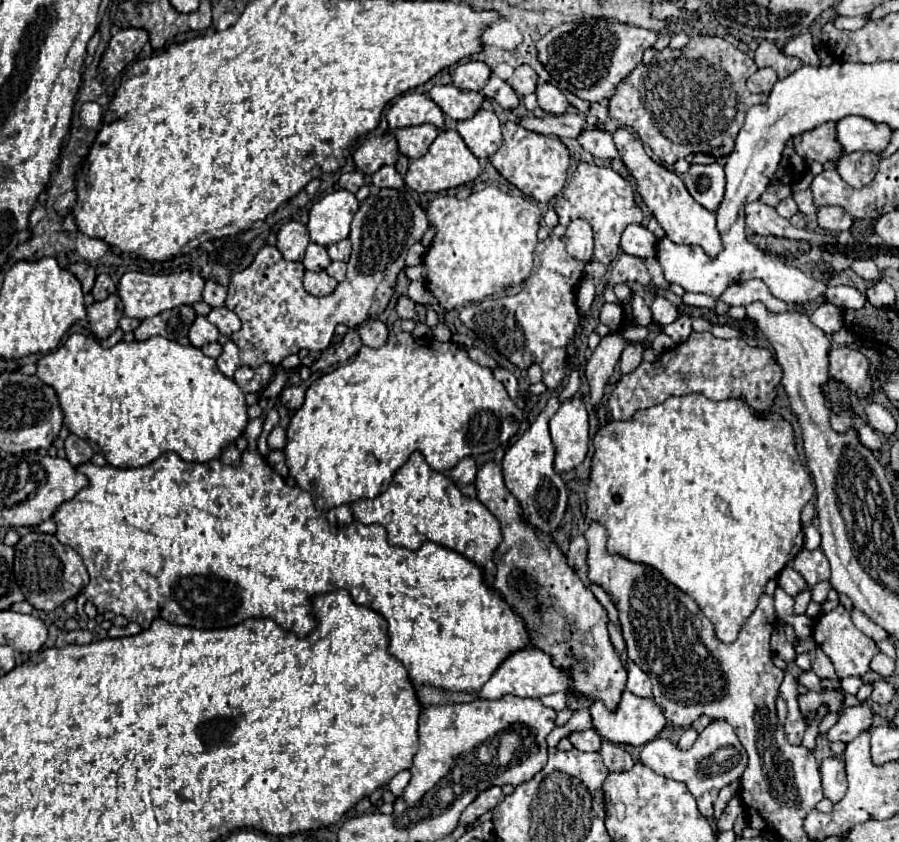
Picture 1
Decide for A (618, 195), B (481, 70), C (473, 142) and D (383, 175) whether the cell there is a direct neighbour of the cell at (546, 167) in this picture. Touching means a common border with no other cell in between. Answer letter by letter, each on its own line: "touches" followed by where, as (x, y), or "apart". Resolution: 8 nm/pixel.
A: touches (563, 186)
B: apart
C: touches (501, 142)
D: apart

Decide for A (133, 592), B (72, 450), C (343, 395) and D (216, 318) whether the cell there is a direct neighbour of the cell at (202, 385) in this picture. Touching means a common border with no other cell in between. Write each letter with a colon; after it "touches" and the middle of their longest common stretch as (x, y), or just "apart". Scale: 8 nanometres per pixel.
A: touches (158, 457)
B: touches (84, 440)
C: apart
D: apart

